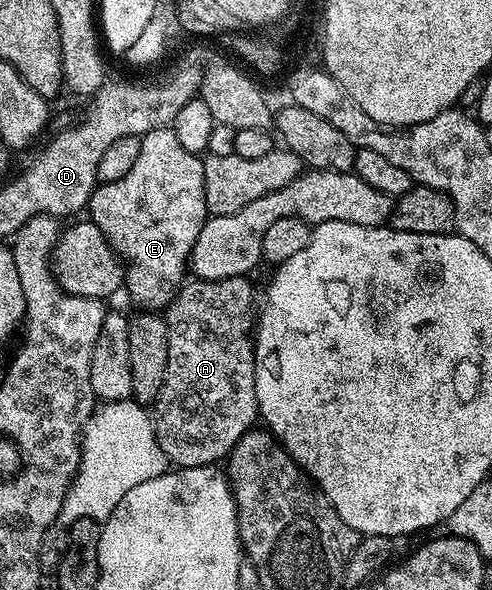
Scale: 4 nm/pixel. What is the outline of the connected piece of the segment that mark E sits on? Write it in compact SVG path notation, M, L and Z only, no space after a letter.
M158 126L156 130L151 130L149 133L142 135L141 153L138 154L133 168L126 176L121 176L121 180L117 180L116 182L99 182L96 185L95 191L91 193L91 198L87 202L86 213L89 215L90 222L97 224L97 228L101 228L101 232L121 255L125 263L125 290L126 293L131 293L132 300L139 305L136 307L143 312L162 311L164 308L170 306L176 294L179 293L181 287L184 285L185 279L189 274L191 253L201 236L201 228L205 225L209 217L207 205L205 204L205 168L203 167L203 158L186 150L181 144L181 140L177 140L175 131L171 126Z

